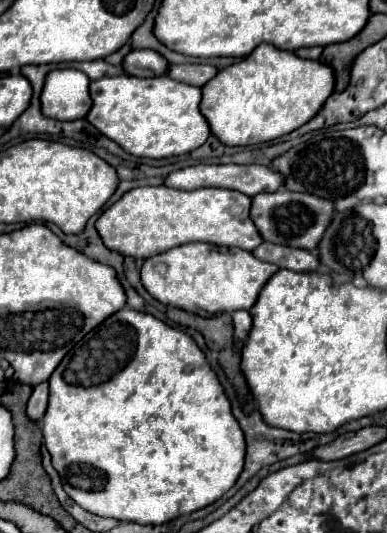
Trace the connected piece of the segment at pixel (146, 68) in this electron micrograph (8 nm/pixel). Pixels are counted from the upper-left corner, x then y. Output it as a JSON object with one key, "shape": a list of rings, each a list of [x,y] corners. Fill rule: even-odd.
{"shape":[[[131,50],[123,58],[123,70],[129,76],[163,76],[167,72],[167,60],[155,50]]]}

